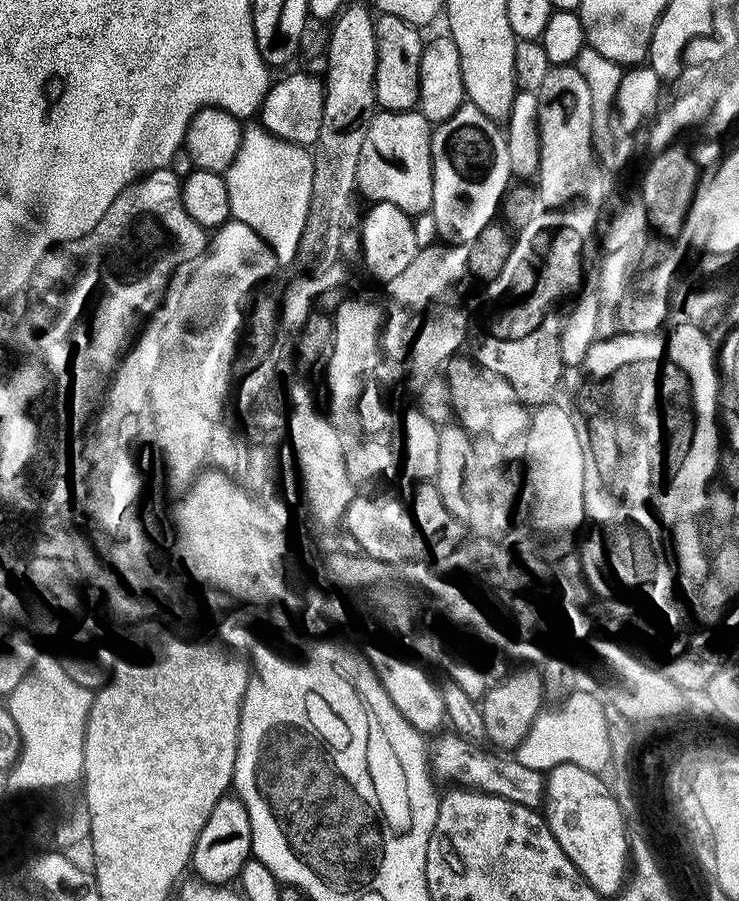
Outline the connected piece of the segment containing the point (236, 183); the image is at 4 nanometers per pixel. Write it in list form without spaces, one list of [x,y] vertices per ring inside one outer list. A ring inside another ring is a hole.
[[[253,122],[244,128],[244,137],[238,146],[238,154],[234,154],[234,162],[230,162],[223,177],[226,188],[230,190],[231,219],[259,232],[277,253],[285,252],[286,255],[295,257],[300,250],[302,232],[306,230],[306,218],[310,210],[310,190],[314,186],[312,152],[307,147],[277,136],[259,123]]]

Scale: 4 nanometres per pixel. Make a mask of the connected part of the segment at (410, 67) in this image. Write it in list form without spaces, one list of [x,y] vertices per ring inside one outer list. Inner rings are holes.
[[[380,14],[375,21],[377,105],[386,112],[411,112],[420,102],[420,67],[425,41],[402,18]]]

